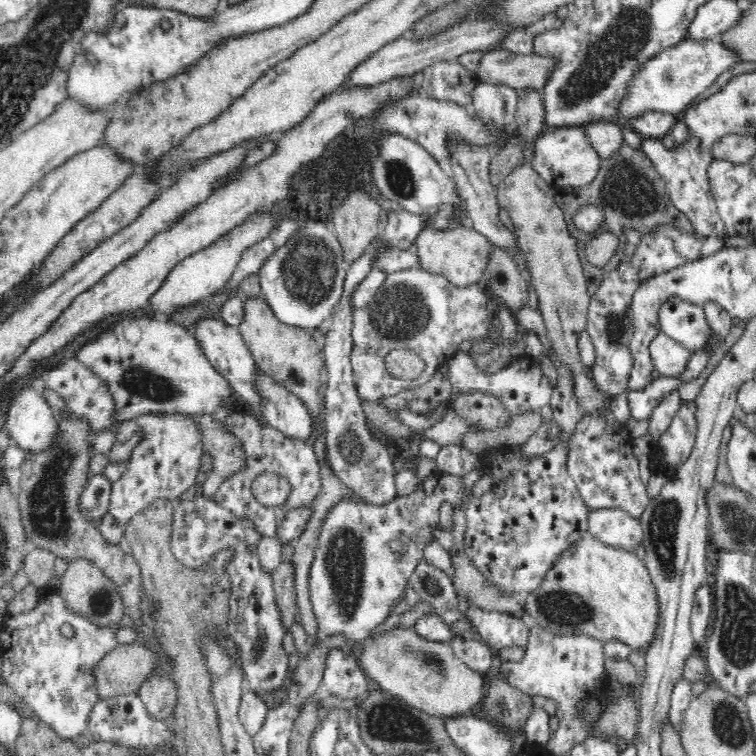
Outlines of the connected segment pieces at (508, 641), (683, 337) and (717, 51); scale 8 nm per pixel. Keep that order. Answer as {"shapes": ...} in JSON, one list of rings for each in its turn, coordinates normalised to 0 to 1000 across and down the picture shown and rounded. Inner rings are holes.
{"shapes":[[[[623,799],[614,816],[628,828],[631,843],[651,857],[696,856],[702,825],[664,808],[644,808]]],[[[886,396],[876,402],[872,418],[874,439],[897,451],[913,466],[933,462],[943,451],[940,434],[929,406]]],[[[907,52],[894,61],[878,63],[862,74],[839,98],[828,114],[828,124],[817,140],[817,163],[831,164],[854,147],[878,147],[893,151],[913,140],[921,127],[939,116],[952,98],[966,93],[974,82],[960,62],[951,61],[942,52]]]]}

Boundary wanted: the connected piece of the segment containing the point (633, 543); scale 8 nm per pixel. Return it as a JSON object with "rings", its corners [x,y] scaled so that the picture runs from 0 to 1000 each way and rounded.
{"rings":[[[794,672],[780,676],[778,702],[788,714],[828,729],[839,729],[851,716],[845,685],[821,673]]]}

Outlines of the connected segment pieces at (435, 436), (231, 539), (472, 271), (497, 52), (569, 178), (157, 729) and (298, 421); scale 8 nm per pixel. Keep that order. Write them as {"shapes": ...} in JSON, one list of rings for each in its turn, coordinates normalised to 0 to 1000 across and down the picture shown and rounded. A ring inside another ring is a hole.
{"shapes":[[[[591,541],[586,554],[574,563],[561,569],[554,577],[557,582],[569,581],[582,590],[608,589],[614,571],[623,561],[614,557],[601,541]]],[[[259,655],[255,661],[242,661],[230,668],[226,704],[226,729],[235,741],[258,755],[272,746],[296,725],[312,725],[323,714],[323,696],[304,675],[292,672],[282,657]]],[[[622,296],[606,299],[599,304],[560,303],[548,323],[554,343],[553,353],[566,361],[582,362],[606,380],[635,376],[636,368],[647,353],[648,337],[652,336],[651,323],[643,312],[630,307]]],[[[655,63],[640,69],[630,99],[638,110],[667,111],[680,118],[714,122],[730,103],[738,82],[741,78],[735,73],[676,70]]],[[[774,167],[757,169],[729,169],[713,180],[705,190],[704,222],[734,250],[743,245],[753,249],[774,247],[791,233],[795,221],[795,206],[783,196],[774,176]]],[[[181,917],[132,923],[119,944],[114,970],[119,971],[120,979],[124,980],[159,980],[172,988],[209,985],[212,980],[220,980],[222,976],[220,958],[196,944]]],[[[345,491],[345,507],[340,511],[347,519],[347,550],[343,552],[348,561],[361,563],[365,569],[378,575],[381,581],[407,583],[414,574],[414,550],[407,538],[394,524],[385,521],[376,512],[368,511],[357,497]]]]}

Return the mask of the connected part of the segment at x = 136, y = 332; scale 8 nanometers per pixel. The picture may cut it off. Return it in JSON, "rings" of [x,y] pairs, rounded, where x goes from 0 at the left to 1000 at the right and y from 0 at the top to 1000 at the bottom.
{"rings":[[[161,419],[101,463],[98,474],[144,505],[161,552],[198,544],[278,549],[307,524],[304,505],[283,488],[261,446],[224,423]]]}

